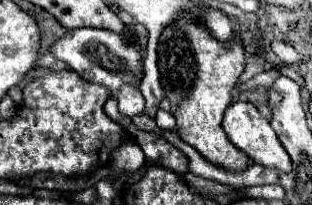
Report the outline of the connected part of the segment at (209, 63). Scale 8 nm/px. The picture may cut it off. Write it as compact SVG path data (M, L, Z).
M188 17L178 19L160 37L158 69L170 101L170 111L176 117L180 139L192 145L206 161L232 173L242 173L250 163L248 155L236 149L222 129L224 113L232 105L232 89L244 67L246 55L240 43L234 43L232 47L220 45L220 41Z

